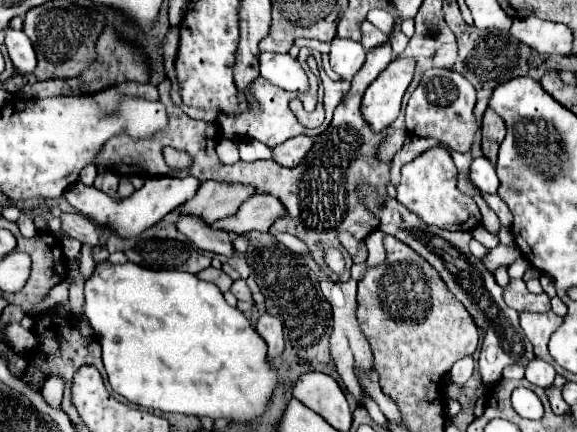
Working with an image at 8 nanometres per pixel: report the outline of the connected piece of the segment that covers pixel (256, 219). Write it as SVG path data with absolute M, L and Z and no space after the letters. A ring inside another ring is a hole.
M251 195L235 215L215 221L211 227L235 235L249 231L269 231L273 221L285 213L283 205L271 195Z

